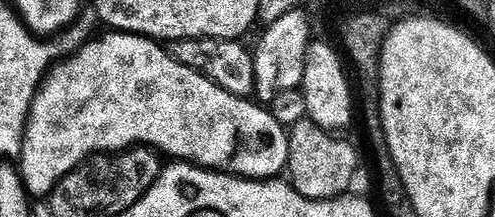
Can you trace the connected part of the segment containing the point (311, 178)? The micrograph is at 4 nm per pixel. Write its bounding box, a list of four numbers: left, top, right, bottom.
[287,117,358,201]

